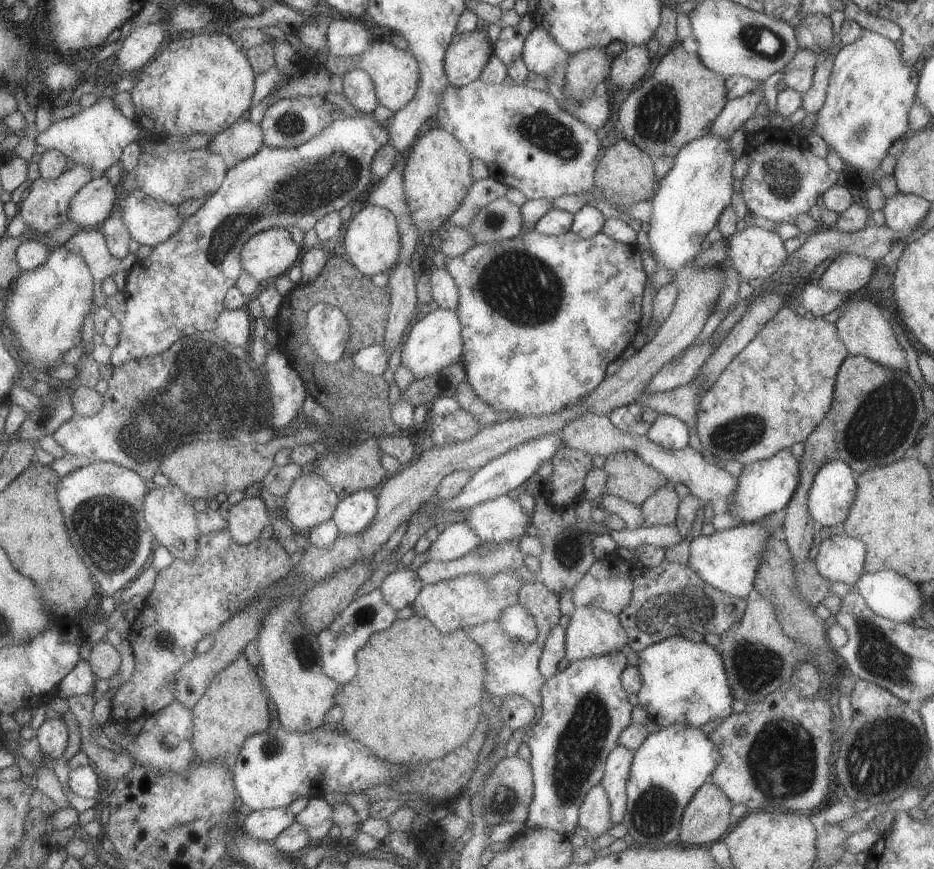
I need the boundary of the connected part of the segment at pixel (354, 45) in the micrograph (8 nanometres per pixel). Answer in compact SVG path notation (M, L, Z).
M357 20L331 21L326 32L327 51L338 58L357 56L369 49L373 36Z

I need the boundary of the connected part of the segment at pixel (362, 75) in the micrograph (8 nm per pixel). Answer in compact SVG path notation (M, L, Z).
M353 68L340 76L342 94L356 110L369 114L378 106L373 80L365 70Z

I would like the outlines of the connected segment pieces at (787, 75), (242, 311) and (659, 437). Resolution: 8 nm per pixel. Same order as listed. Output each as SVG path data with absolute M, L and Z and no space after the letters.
M801 49L787 62L787 66L777 78L780 78L787 88L795 90L800 95L805 94L812 84L815 60L817 60L815 50Z
M245 307L236 310L221 310L215 322L217 324L215 332L228 344L235 347L249 344L252 332L250 328L251 317Z
M657 416L657 420L649 426L646 436L651 443L663 449L677 451L688 447L688 429L681 420L673 416Z

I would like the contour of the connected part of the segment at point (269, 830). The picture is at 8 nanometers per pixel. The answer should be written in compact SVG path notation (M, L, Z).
M288 808L261 809L241 817L240 828L247 836L263 842L273 841L281 830L295 823Z

